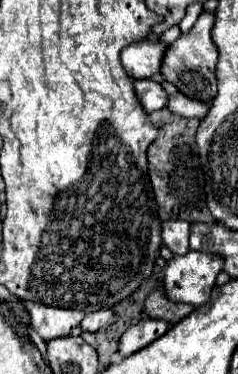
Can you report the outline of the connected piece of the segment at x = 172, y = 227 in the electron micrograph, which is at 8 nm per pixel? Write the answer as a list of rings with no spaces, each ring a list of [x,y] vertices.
[[[168,220],[162,224],[162,240],[174,254],[188,252],[188,238],[190,238],[190,224],[180,220]]]

